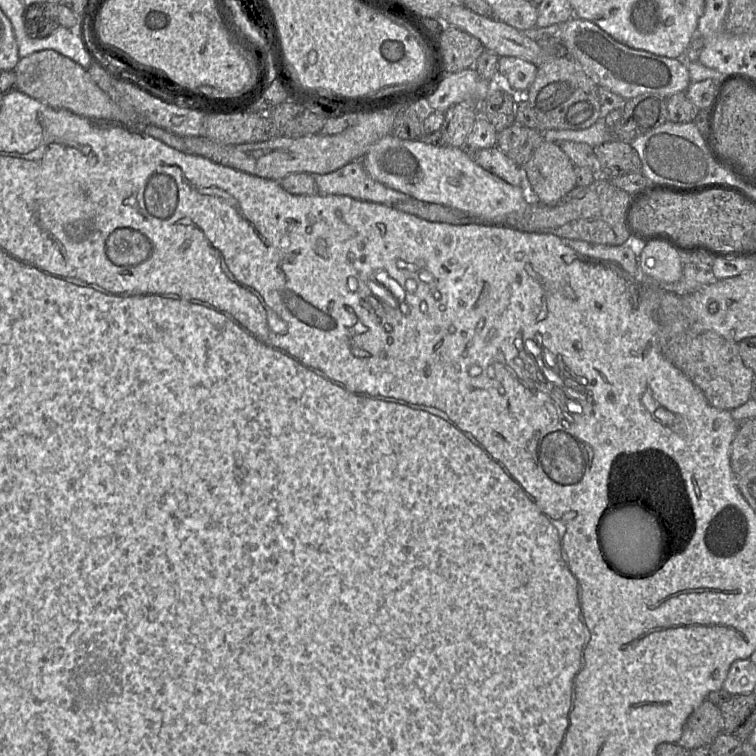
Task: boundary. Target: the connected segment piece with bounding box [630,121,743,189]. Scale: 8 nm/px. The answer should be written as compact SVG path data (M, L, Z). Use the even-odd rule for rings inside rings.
M666 121L661 126L635 138L630 145L637 152L642 172L650 182L680 188L723 185L734 189L743 186L741 179L714 162L703 144L702 134L693 121L686 123Z

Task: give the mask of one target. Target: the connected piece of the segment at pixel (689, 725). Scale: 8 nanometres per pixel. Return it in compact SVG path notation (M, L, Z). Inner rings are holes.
M706 699L688 717L676 743L691 751L711 745L720 733L723 733L720 707Z

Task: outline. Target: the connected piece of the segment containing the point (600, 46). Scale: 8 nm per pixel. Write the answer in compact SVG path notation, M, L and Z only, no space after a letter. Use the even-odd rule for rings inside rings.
M572 17L565 22L537 28L537 32L543 33L541 39L560 40L567 49L567 55L598 87L604 87L626 101L643 94L667 99L673 94L686 92L691 83L688 69L680 60L630 48L588 20Z

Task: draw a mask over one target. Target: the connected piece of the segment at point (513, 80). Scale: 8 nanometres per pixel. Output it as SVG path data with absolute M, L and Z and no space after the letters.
M501 56L498 60L497 80L517 94L525 94L536 78L536 65L512 56Z

